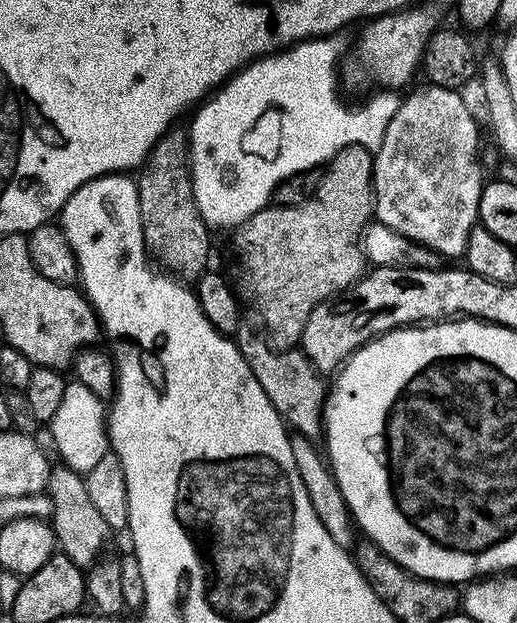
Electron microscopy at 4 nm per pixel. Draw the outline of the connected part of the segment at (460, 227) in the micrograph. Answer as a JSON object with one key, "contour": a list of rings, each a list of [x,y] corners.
{"contour":[[[427,83],[411,96],[401,97],[384,138],[378,143],[374,158],[373,219],[402,235],[423,249],[431,248],[442,256],[465,257],[468,234],[478,224],[478,207],[484,183],[482,164],[478,161],[478,124],[466,105],[461,91]]]}

